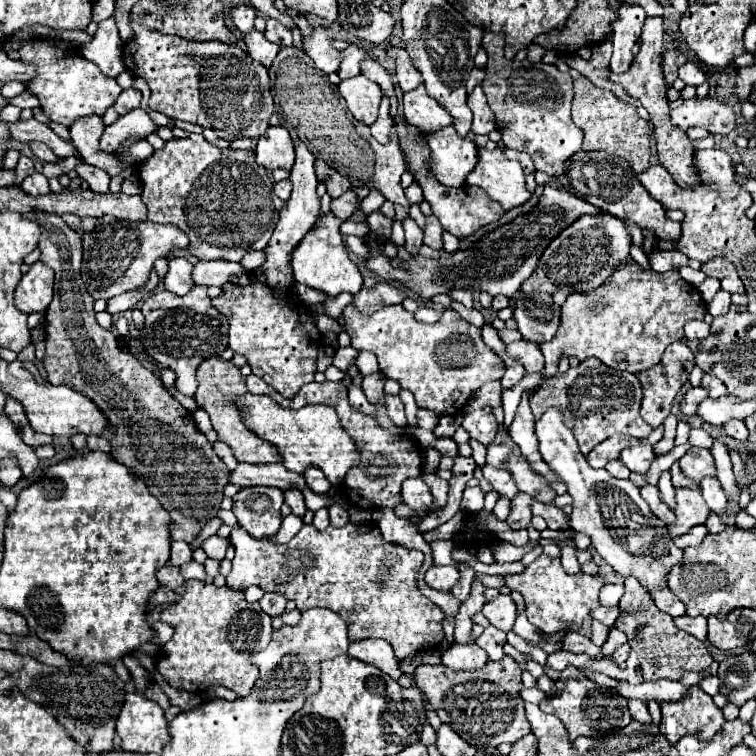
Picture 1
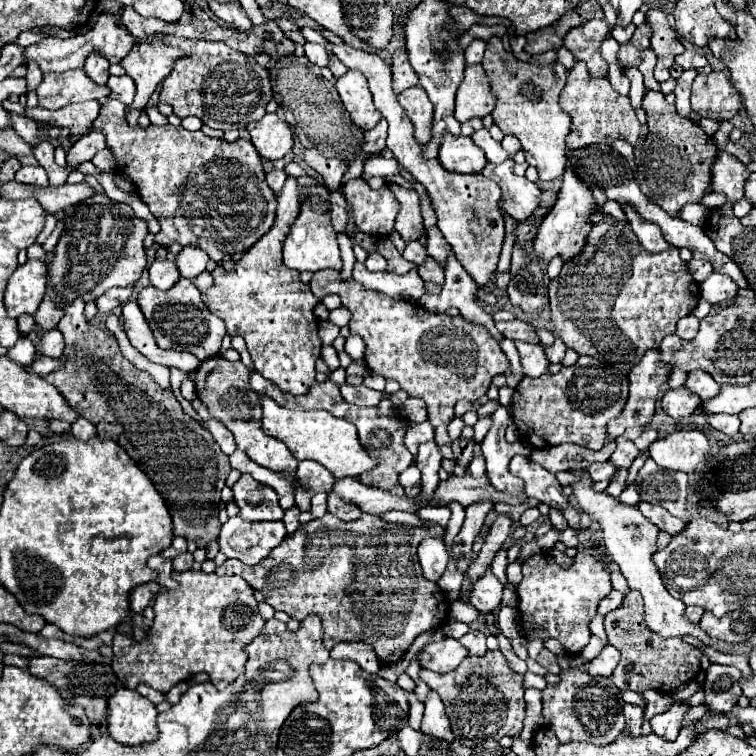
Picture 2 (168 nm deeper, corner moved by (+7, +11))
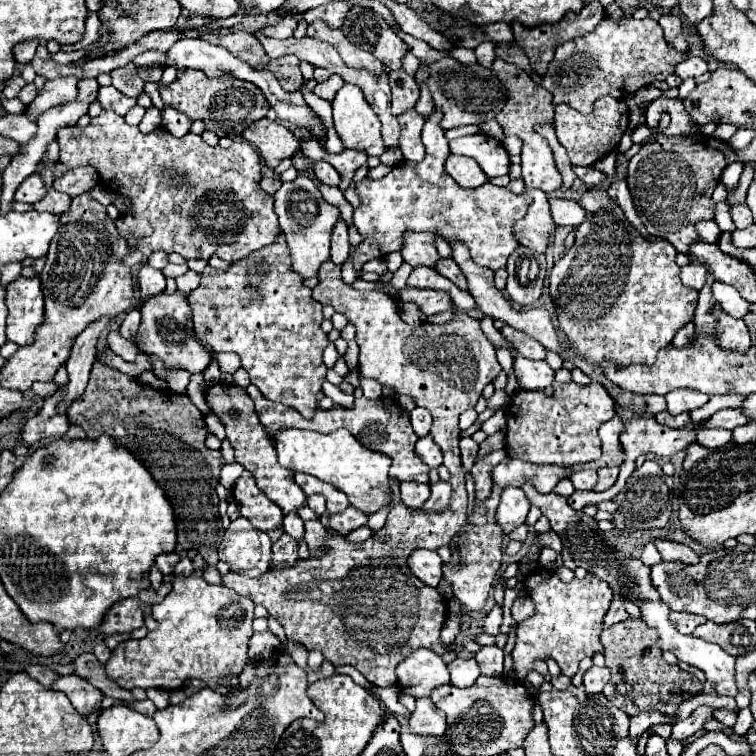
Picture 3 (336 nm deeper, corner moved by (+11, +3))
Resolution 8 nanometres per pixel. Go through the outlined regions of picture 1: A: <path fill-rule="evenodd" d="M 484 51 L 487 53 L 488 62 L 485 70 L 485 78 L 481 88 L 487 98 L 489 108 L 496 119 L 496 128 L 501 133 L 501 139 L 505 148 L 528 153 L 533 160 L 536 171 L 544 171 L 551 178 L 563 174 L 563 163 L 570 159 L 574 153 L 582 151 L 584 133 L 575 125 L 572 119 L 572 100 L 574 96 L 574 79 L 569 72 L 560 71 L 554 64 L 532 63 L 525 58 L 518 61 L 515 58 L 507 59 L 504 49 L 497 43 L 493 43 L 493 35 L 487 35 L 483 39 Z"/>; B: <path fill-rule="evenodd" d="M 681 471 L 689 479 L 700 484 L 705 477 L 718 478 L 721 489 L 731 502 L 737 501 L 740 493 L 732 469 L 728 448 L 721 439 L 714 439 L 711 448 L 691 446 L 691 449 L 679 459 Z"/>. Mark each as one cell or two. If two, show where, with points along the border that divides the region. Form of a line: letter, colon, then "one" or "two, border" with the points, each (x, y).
A: one
B: two, border (710, 448), (710, 454), (714, 459), (716, 477)

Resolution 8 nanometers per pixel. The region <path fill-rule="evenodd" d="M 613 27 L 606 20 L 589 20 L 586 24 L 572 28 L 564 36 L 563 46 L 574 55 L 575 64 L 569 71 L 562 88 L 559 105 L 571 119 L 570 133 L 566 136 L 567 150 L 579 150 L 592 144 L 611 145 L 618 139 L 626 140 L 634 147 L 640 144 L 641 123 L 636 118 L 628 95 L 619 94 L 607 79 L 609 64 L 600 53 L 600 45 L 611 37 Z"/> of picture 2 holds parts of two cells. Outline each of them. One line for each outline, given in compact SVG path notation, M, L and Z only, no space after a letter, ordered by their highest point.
M594 19L572 28L564 36L563 46L574 55L575 62L586 66L592 77L607 77L609 73L609 64L600 53L600 45L611 37L612 29L606 20Z
M576 62L562 88L559 105L571 119L570 133L566 136L567 150L579 150L592 144L611 145L618 139L626 140L634 147L640 144L641 123L636 118L628 95L619 94L607 77L592 77L583 63Z

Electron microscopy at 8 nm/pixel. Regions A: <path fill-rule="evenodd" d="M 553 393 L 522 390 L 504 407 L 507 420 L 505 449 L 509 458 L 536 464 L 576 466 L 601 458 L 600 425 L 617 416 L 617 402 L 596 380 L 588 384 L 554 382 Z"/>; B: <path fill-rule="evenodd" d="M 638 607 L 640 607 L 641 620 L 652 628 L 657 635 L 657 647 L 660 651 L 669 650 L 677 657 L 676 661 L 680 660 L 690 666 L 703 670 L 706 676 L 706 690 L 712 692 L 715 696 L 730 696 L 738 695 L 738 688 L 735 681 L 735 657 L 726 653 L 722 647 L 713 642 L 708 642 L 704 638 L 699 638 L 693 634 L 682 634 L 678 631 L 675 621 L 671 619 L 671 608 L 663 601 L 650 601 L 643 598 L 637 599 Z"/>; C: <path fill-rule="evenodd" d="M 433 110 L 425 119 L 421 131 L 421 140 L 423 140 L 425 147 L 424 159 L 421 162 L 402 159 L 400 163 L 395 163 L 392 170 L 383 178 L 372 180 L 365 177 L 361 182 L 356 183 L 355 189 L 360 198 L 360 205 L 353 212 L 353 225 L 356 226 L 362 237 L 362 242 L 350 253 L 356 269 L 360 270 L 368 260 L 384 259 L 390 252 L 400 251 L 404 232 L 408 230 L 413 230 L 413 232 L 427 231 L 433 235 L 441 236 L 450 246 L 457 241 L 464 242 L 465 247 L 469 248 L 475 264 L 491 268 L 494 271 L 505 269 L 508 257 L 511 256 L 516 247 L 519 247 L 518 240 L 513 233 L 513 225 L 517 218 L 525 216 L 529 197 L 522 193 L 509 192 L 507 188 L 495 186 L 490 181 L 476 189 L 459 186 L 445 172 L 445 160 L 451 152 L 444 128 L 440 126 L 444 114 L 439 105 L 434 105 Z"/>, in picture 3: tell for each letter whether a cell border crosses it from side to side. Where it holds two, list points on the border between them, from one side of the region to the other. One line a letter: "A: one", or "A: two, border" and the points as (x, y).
A: one
B: one
C: one

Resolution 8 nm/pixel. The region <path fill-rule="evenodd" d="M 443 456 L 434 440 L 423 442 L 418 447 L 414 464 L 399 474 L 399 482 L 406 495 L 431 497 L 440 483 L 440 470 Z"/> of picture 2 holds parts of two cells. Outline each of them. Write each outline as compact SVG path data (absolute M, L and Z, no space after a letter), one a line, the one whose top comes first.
M434 440L420 444L414 465L421 470L421 497L431 497L436 490L440 483L438 470L442 464L442 452Z
M411 465L399 475L399 482L403 486L406 495L421 495L421 470L416 465Z

